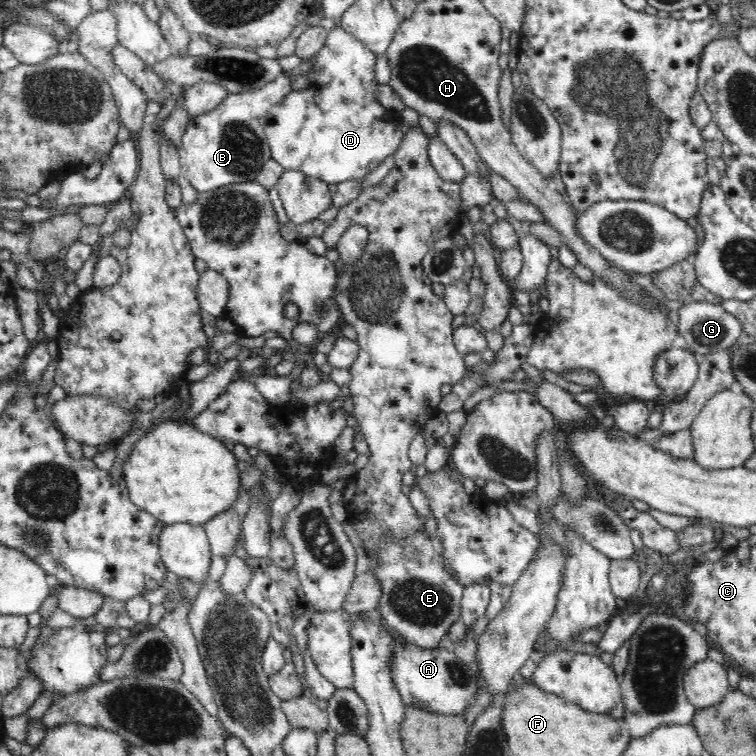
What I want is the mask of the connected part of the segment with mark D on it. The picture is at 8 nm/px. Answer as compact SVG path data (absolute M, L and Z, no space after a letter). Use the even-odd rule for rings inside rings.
M341 26L329 30L322 50L312 62L306 78L308 86L300 92L290 92L281 102L267 112L265 133L271 149L271 158L285 170L303 172L330 184L347 180L363 179L380 162L388 160L400 147L405 136L400 125L384 119L386 109L377 102L379 84L376 81L377 56Z

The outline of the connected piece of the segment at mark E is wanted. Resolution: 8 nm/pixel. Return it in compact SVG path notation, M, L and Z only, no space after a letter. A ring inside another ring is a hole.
M425 528L416 537L404 542L388 538L378 549L375 558L378 568L369 571L381 584L383 595L377 610L387 625L408 643L422 649L436 649L461 615L463 586L449 575L442 547L437 533L430 536Z

